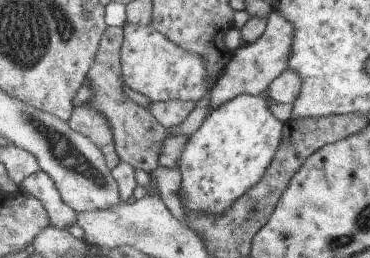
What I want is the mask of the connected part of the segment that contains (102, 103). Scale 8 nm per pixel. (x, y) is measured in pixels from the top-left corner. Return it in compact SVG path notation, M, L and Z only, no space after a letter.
M108 27L101 43L100 54L89 71L87 81L89 87L93 89L93 97L88 102L93 109L97 109L107 117L113 129L116 151L120 159L133 165L135 169L155 171L160 166L161 149L169 133L150 110L143 109L123 92L122 84L126 83L121 62L123 46L124 27Z

